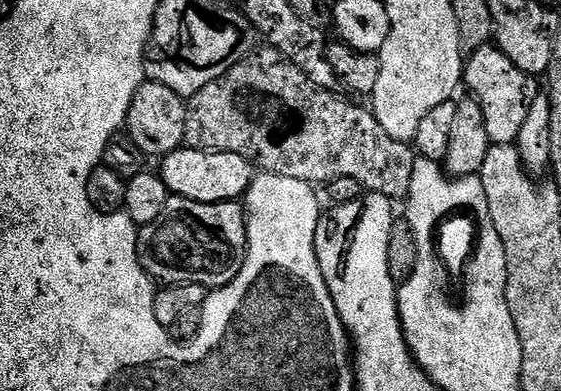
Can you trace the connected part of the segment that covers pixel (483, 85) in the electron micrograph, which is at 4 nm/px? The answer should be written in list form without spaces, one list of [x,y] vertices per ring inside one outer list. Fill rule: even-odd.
[[[489,44],[473,50],[467,55],[462,82],[465,87],[469,86],[473,90],[469,91],[474,95],[476,101],[480,103],[482,116],[486,120],[486,132],[490,136],[492,145],[513,145],[519,139],[522,124],[526,124],[528,110],[532,107],[534,99],[536,99],[538,87],[532,83],[535,81],[526,72],[522,72],[522,68],[518,68],[518,64],[514,64],[514,60],[510,60],[510,56],[506,56],[506,52],[502,52],[499,46]]]

